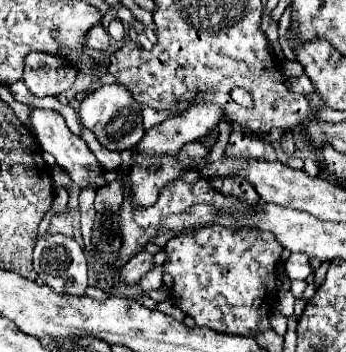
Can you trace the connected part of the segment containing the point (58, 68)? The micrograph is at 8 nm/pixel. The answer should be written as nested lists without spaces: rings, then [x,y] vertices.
[[[29,53],[25,57],[23,83],[35,97],[61,95],[71,89],[77,69],[63,57],[47,53]]]

